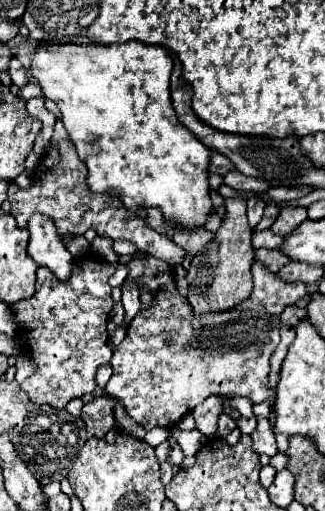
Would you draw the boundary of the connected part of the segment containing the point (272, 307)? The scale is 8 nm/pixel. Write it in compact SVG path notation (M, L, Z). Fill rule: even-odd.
M136 254L128 268L128 280L136 280L140 286L142 308L130 322L126 338L110 360L112 378L106 384L106 394L120 400L132 420L144 426L144 430L152 430L156 426L174 428L184 414L192 412L192 408L204 402L210 394L222 394L228 398L246 396L254 404L268 400L268 360L280 340L280 314L286 306L296 304L296 300L306 296L306 286L302 282L284 282L262 262L254 262L254 292L246 302L228 312L194 316L186 298L182 298L176 290L174 274L168 270L168 264L162 264L162 260L146 254L144 258L142 254Z

